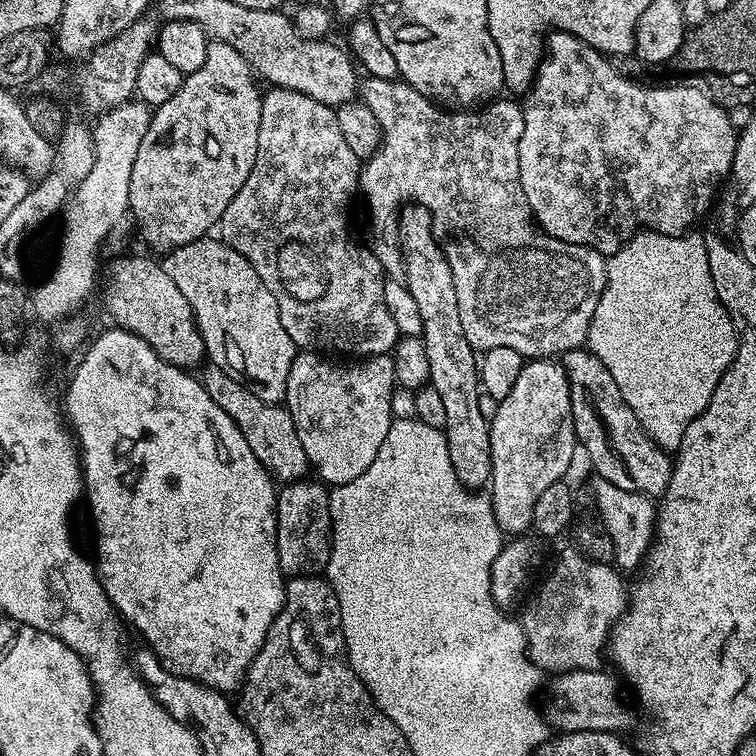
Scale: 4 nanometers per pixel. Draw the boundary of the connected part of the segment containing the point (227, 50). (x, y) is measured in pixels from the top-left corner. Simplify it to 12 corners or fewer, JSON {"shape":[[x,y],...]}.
{"shape":[[226,42],[156,106],[128,207],[160,254],[209,235],[258,158]]}

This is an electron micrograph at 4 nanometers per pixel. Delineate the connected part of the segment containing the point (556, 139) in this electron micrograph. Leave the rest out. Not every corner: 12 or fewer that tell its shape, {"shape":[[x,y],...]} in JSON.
{"shape":[[552,30],[518,170],[546,234],[687,233],[738,128]]}

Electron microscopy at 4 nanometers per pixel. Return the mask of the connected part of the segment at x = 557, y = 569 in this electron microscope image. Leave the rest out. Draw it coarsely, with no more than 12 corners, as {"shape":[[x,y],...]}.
{"shape":[[573,548],[522,615],[544,674],[599,669],[625,577]]}

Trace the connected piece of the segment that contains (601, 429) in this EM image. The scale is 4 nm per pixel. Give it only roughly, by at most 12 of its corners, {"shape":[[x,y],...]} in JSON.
{"shape":[[587,347],[562,356],[595,475],[663,496],[673,457]]}

